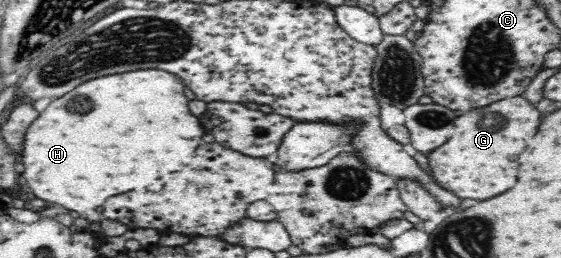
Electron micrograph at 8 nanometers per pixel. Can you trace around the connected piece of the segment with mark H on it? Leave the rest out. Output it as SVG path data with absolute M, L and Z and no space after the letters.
M161 69L89 80L53 100L27 128L23 178L37 198L75 210L81 218L95 222L101 216L95 208L109 196L137 190L153 176L169 174L181 166L177 160L185 152L201 144L205 130L187 104L181 80Z

